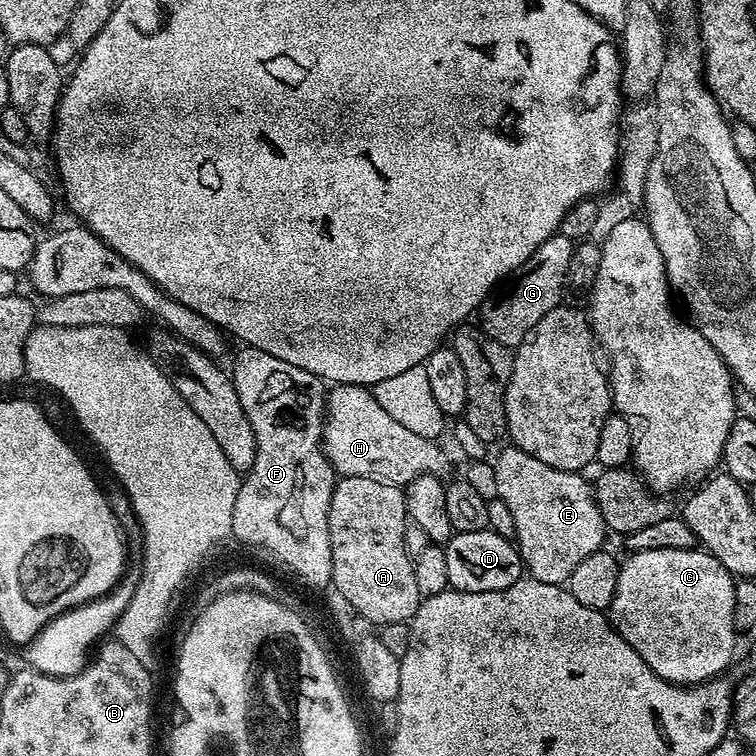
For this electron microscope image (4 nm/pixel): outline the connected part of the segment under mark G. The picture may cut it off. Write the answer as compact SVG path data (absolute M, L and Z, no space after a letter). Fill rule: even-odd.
M557 234L546 238L534 254L517 270L512 273L507 280L503 281L495 290L489 292L484 303L478 309L479 327L484 329L484 333L494 342L498 342L506 349L514 350L562 302L560 295L565 295L566 269L570 266L570 254L574 247L574 240L565 234Z

